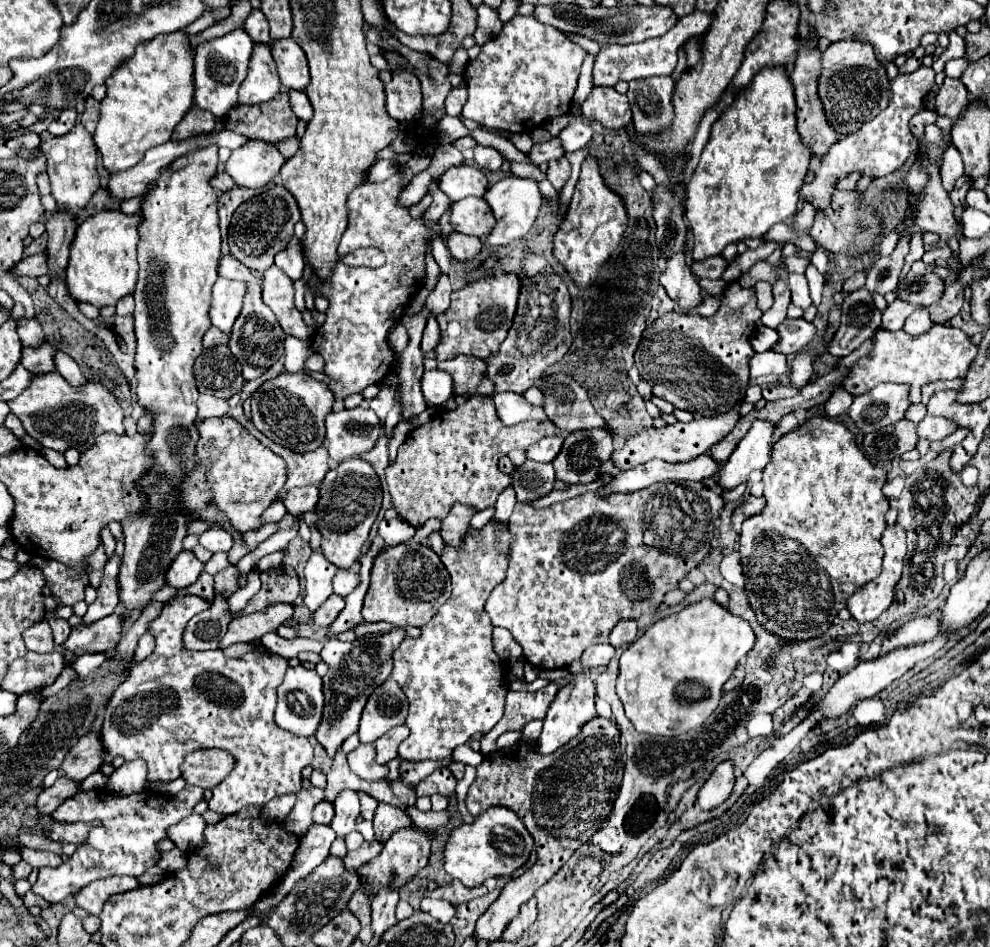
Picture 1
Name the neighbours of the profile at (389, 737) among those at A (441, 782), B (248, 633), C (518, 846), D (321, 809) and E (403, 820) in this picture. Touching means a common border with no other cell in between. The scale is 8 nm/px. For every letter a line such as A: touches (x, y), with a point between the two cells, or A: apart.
A: apart
B: apart
C: apart
D: apart
E: apart

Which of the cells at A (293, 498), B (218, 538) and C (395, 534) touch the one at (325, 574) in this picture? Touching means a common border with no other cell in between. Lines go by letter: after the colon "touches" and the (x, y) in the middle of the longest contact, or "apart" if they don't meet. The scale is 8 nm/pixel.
A: apart
B: apart
C: apart

